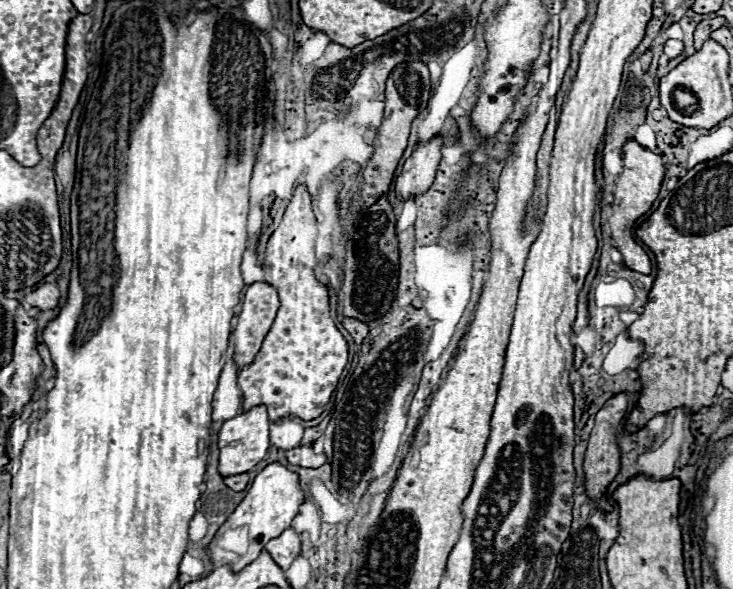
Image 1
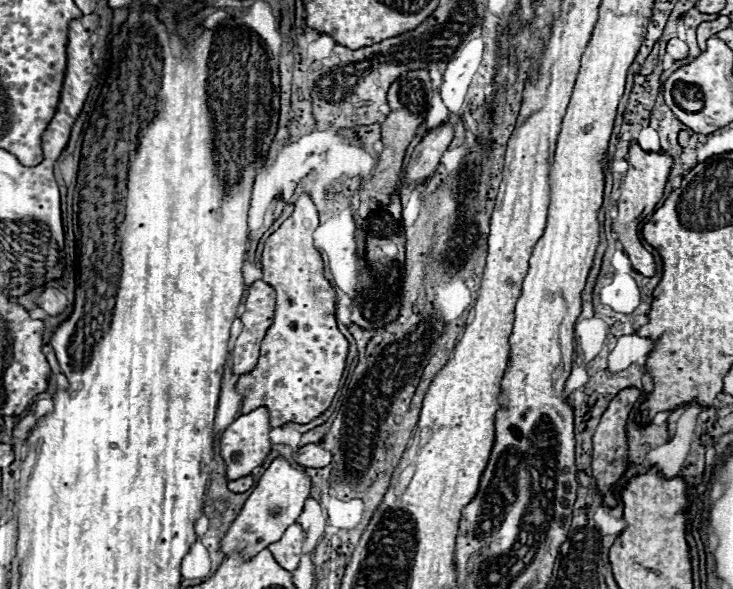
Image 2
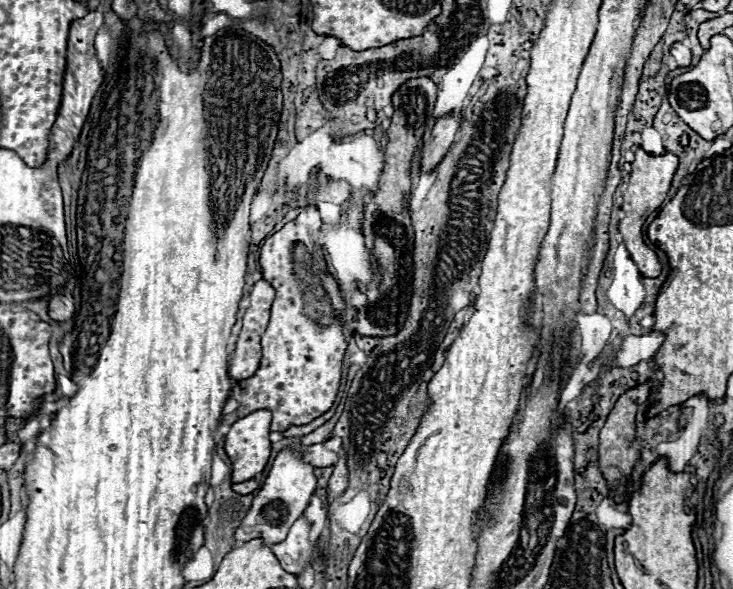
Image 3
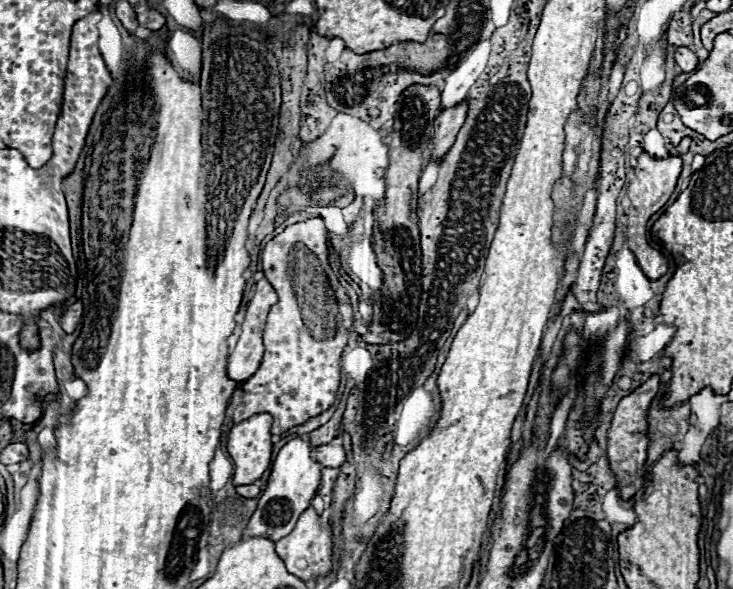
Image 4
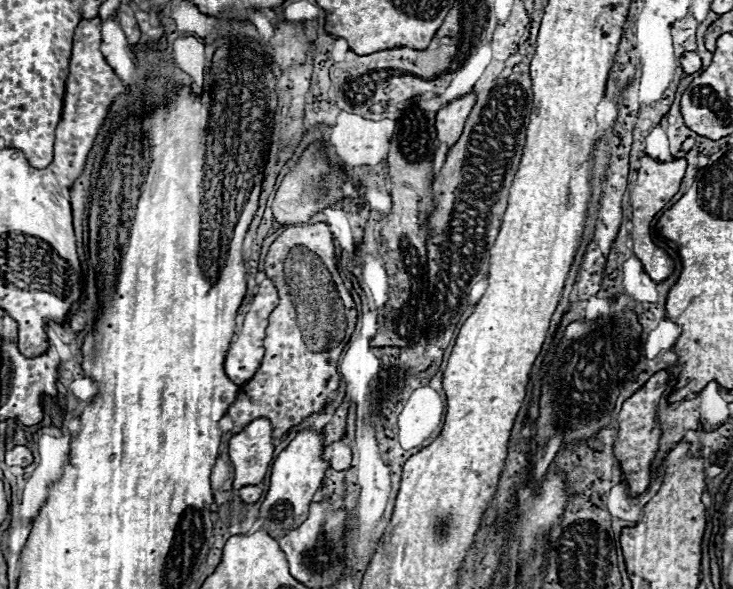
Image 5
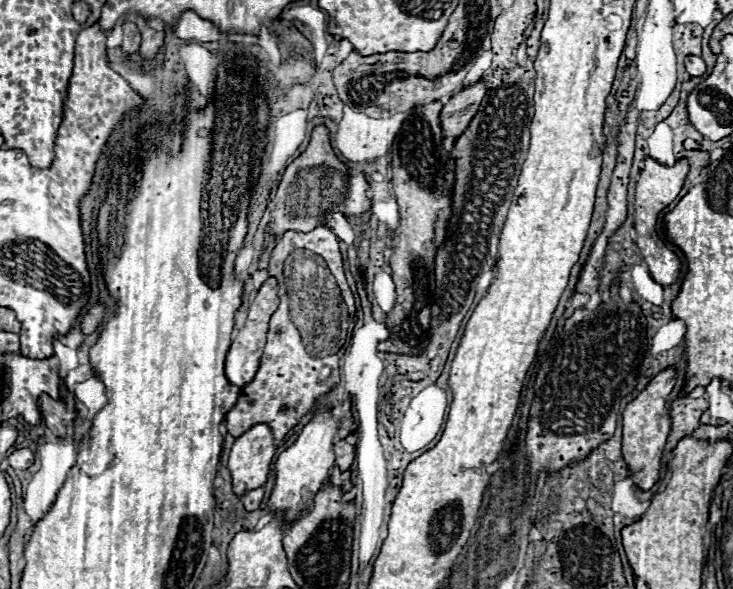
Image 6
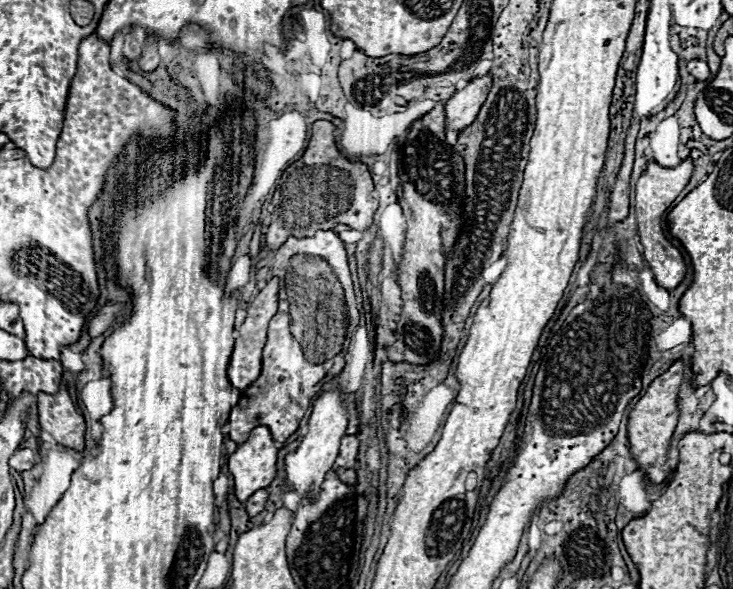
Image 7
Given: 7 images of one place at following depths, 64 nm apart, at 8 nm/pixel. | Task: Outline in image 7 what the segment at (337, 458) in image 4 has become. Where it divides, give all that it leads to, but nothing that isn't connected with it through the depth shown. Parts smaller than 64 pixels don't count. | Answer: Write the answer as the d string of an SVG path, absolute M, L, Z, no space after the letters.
M344 436L340 444L340 464L344 468L354 468L360 454L360 438L358 436Z

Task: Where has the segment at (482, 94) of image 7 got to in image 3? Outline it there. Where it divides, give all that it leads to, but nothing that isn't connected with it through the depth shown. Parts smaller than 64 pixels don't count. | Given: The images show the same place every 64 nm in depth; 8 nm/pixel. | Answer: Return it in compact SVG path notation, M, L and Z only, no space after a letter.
M446 114L442 118L436 120L436 126L432 128L432 138L430 142L424 146L426 150L422 150L422 160L420 160L420 172L436 168L444 154L450 150L450 146L454 144L454 136L460 128L462 118L454 116L454 114Z

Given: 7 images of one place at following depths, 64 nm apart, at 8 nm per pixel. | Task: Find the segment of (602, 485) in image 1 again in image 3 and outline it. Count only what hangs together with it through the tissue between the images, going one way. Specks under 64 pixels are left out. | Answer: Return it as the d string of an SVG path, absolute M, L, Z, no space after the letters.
M650 380L624 392L618 398L618 402L614 404L604 428L600 430L600 448L598 448L600 470L612 488L616 488L622 480L624 480L624 484L632 482L632 470L640 460L640 444L636 442L636 412L638 412L638 406L648 400L650 392L652 392Z

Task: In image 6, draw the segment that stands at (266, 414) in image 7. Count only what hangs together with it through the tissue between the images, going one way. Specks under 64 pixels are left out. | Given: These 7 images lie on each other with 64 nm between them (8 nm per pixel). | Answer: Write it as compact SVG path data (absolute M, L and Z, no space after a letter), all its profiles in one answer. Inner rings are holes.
M280 298L280 306L272 314L272 320L270 320L268 342L260 360L258 374L254 376L250 384L242 388L236 406L226 416L228 434L234 438L240 438L246 430L250 430L250 426L264 422L272 428L274 440L282 440L300 422L300 418L310 408L314 408L316 400L320 400L326 392L331 391L340 382L339 362L344 350L346 350L345 345L338 354L328 356L320 362L318 358L308 356L300 342L298 330L292 324L288 298ZM322 363L326 363L325 366L322 366ZM318 384L320 384L319 387Z

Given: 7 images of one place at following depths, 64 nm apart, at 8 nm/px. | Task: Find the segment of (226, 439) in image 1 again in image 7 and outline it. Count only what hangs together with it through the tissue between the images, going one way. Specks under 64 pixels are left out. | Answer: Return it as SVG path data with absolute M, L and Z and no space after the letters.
M266 426L254 428L250 438L228 460L228 468L234 474L236 498L246 502L256 490L268 488L278 472L276 462L278 448L274 446L270 430Z

